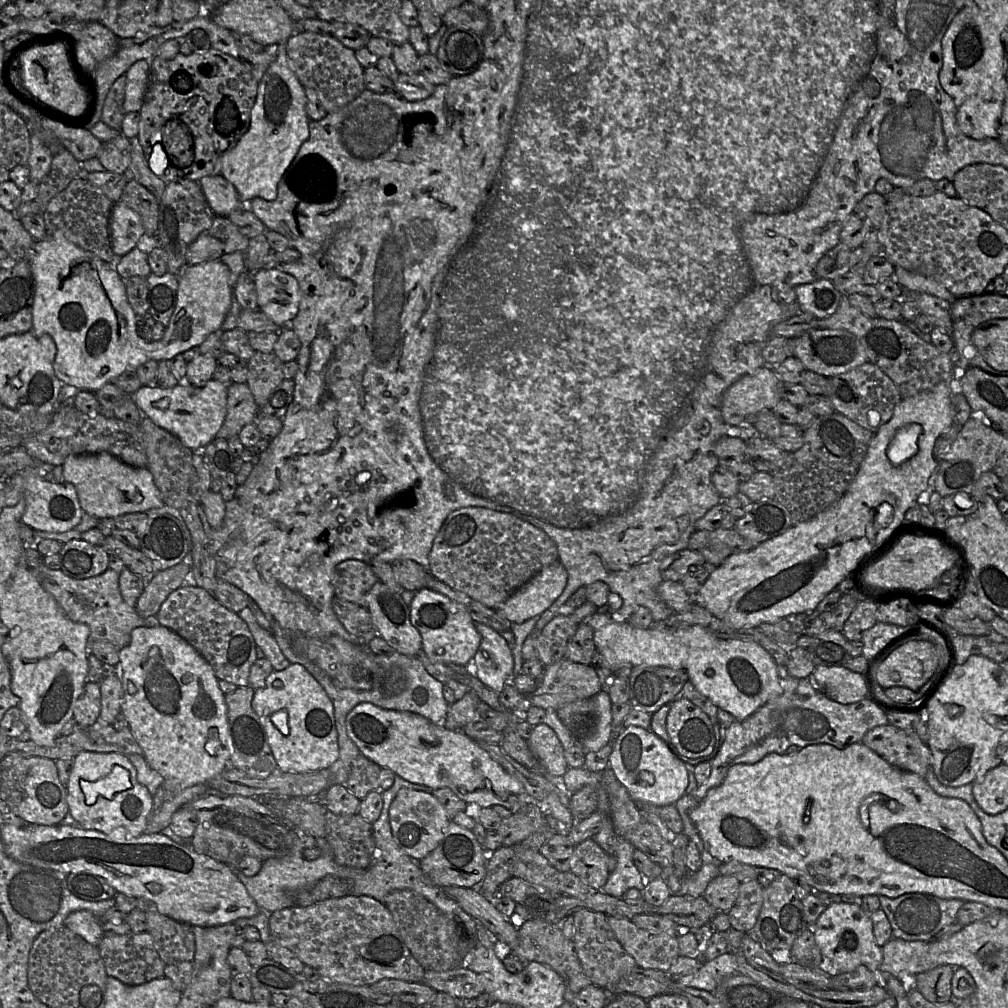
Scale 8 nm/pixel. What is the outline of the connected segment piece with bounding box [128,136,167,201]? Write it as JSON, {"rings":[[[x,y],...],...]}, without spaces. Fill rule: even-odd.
{"rings":[[[137,136],[130,139],[131,162],[128,174],[141,185],[145,186],[160,201],[167,184],[149,168],[145,153]]]}

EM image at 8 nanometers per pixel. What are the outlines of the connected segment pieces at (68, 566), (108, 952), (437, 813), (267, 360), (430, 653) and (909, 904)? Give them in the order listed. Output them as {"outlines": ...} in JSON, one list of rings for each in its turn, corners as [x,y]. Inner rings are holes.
{"outlines":[[[[82,539],[63,544],[61,570],[69,577],[85,579],[98,576],[109,567],[110,555],[101,545],[94,545]]],[[[149,932],[104,936],[97,946],[108,976],[126,985],[141,985],[164,976],[164,963],[155,949]]],[[[402,788],[389,809],[392,834],[399,847],[410,857],[421,860],[430,854],[444,838],[450,819],[440,801],[432,792]]],[[[255,352],[247,362],[248,385],[259,407],[264,406],[273,390],[285,379],[284,363],[273,353]]],[[[430,588],[414,593],[410,603],[410,620],[422,637],[422,651],[433,662],[466,666],[475,656],[481,635],[467,608]]],[[[907,893],[897,898],[878,896],[880,908],[885,912],[892,929],[892,936],[906,941],[930,941],[944,927],[956,921],[964,901],[942,899],[930,894]]]]}

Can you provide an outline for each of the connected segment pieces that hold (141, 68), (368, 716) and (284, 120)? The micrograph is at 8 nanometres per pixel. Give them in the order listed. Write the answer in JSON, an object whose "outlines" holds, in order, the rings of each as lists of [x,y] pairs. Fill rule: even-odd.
{"outlines":[[[[139,60],[126,72],[126,89],[123,103],[125,113],[139,112],[150,81],[150,64],[148,60]]],[[[369,702],[359,703],[349,712],[346,727],[348,736],[359,748],[360,753],[380,767],[389,768],[401,778],[422,784],[432,790],[450,788],[468,804],[469,808],[491,808],[494,805],[501,805],[514,813],[527,804],[536,803],[543,814],[551,816],[563,828],[568,828],[575,823],[570,808],[561,803],[556,793],[535,801],[516,778],[508,774],[487,751],[478,745],[476,740],[465,735],[462,730],[450,730],[432,723],[419,714],[382,709]]],[[[286,43],[275,46],[275,56],[275,61],[270,64],[258,83],[257,96],[250,113],[248,130],[222,161],[221,175],[233,184],[243,204],[249,203],[255,197],[268,201],[273,201],[276,198],[278,184],[283,174],[293,161],[302,143],[309,137],[310,118],[306,112],[304,87],[291,67]]]]}

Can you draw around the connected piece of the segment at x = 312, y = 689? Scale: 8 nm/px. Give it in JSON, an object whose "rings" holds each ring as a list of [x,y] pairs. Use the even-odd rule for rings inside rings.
{"rings":[[[291,663],[284,670],[274,670],[267,677],[265,686],[255,690],[252,708],[259,717],[274,759],[282,772],[316,772],[328,769],[338,759],[338,733],[333,703],[322,685],[301,664]]]}

